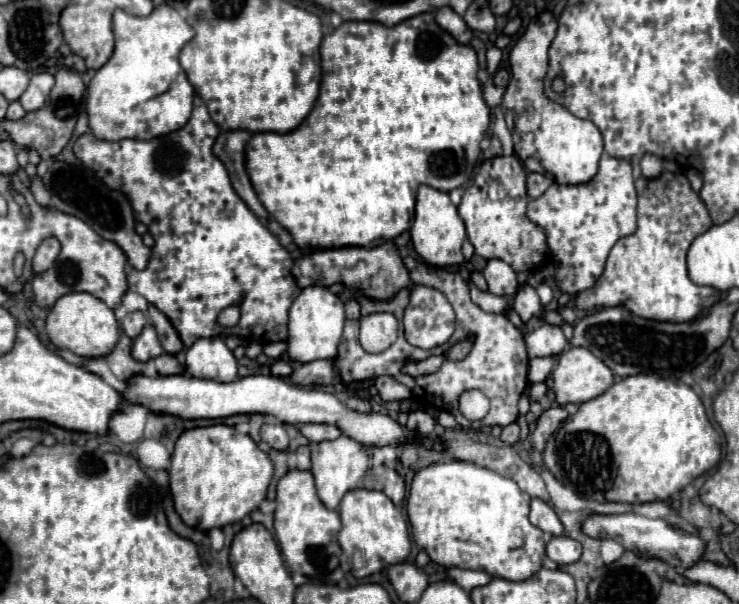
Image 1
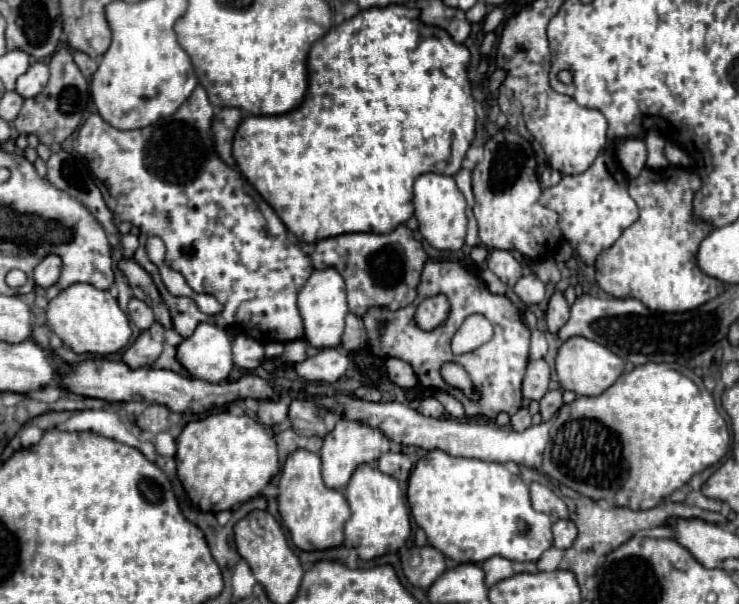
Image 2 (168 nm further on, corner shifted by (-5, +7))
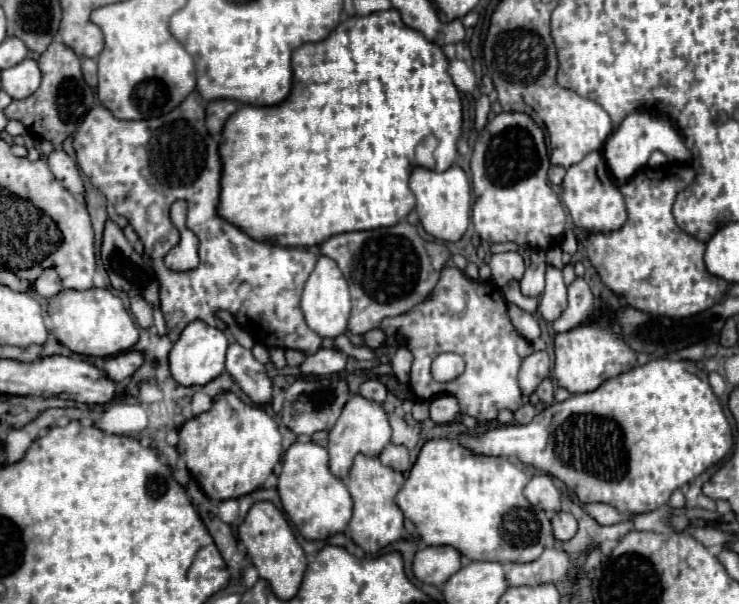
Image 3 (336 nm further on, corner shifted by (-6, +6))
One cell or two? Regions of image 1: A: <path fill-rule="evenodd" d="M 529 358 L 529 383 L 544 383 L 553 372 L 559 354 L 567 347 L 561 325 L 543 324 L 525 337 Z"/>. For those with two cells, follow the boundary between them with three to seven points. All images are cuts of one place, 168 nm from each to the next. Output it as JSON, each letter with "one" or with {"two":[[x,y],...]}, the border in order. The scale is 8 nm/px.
{"A":{"two":[[558,355],[537,356],[529,359]]}}

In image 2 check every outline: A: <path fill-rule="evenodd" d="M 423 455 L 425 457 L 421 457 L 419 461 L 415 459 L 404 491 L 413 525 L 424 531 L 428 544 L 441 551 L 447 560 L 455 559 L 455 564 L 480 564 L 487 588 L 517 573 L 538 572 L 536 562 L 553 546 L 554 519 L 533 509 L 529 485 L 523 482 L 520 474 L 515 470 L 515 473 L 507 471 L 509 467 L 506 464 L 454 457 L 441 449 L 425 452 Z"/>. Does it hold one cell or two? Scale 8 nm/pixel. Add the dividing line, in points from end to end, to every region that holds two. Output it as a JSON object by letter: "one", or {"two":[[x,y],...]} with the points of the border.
{"A":{"two":[[479,563],[490,556],[496,555],[505,556],[510,560],[532,561],[535,563]]}}

